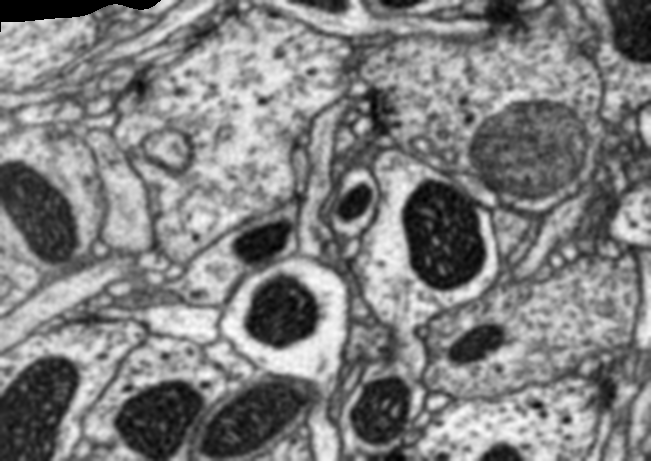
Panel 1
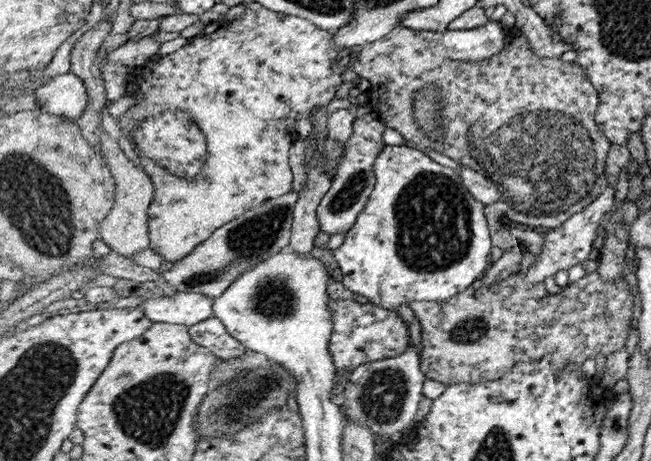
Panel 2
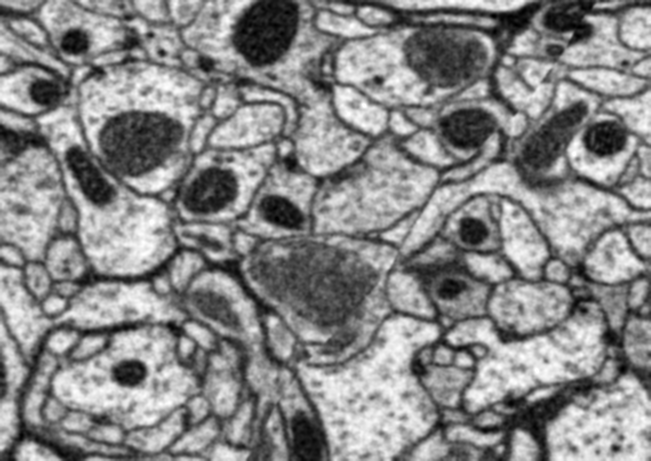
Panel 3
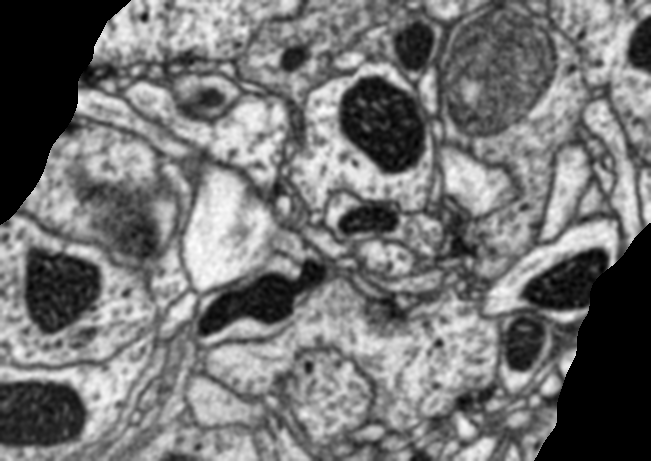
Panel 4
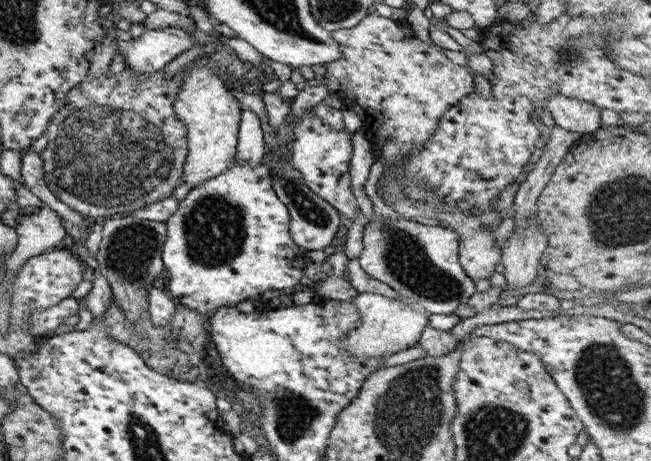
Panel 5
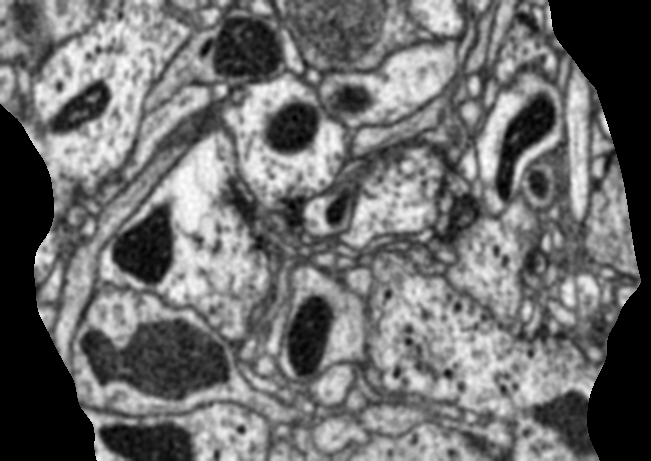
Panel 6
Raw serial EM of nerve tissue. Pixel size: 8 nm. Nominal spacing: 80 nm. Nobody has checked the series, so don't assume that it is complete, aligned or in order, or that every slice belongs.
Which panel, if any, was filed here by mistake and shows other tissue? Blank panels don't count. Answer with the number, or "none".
3

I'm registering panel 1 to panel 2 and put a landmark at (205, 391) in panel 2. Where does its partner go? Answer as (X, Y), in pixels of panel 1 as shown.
(214, 408)

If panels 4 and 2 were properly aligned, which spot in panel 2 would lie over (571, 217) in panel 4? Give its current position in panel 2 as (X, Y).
(451, 33)

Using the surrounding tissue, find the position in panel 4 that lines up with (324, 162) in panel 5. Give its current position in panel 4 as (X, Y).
(385, 260)

